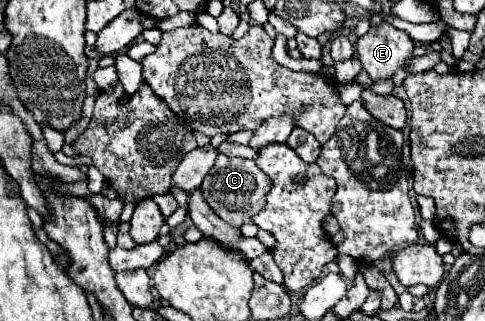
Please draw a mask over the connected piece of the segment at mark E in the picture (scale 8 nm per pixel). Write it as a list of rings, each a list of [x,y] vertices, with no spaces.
[[[388,22],[372,26],[356,42],[356,56],[372,80],[390,78],[412,56],[412,38]]]

